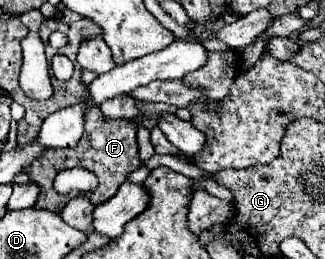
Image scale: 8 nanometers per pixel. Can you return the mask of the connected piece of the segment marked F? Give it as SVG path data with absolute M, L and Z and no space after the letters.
M92 107L86 115L86 131L84 131L84 137L82 141L78 143L78 147L74 147L72 151L64 151L64 149L50 149L50 151L44 151L40 159L36 159L28 169L24 169L30 179L40 187L40 195L38 195L38 201L36 201L36 209L48 209L48 211L56 211L60 213L60 209L64 207L66 203L66 195L58 195L52 187L52 181L54 177L64 171L64 169L70 169L70 167L84 167L84 169L90 169L100 185L96 191L92 191L88 195L88 199L98 205L98 203L104 203L106 199L114 197L118 187L126 181L126 175L134 169L138 169L142 165L140 157L138 157L138 145L136 145L136 125L134 121L108 121L102 117L100 109L98 107Z

